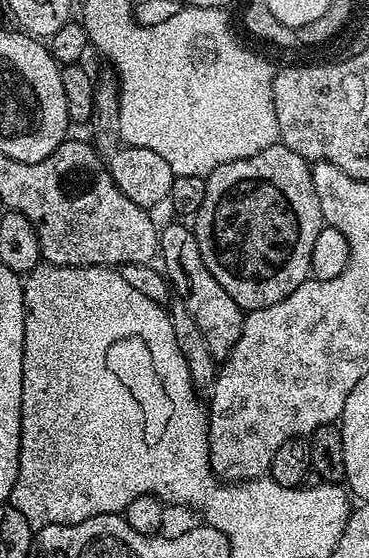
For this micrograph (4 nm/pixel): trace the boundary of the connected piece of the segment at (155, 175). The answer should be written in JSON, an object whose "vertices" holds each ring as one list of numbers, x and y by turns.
{"vertices":[[112,77,109,78,103,81,100,79,94,87,92,115,87,123,88,127,91,128,89,138,97,153,106,159,106,166,119,190,129,200,147,209,169,197,171,184,174,183,176,174,171,172,168,157,162,151,154,147,136,146,130,152,120,146,121,129,119,128,118,100,120,91,118,83]]}

